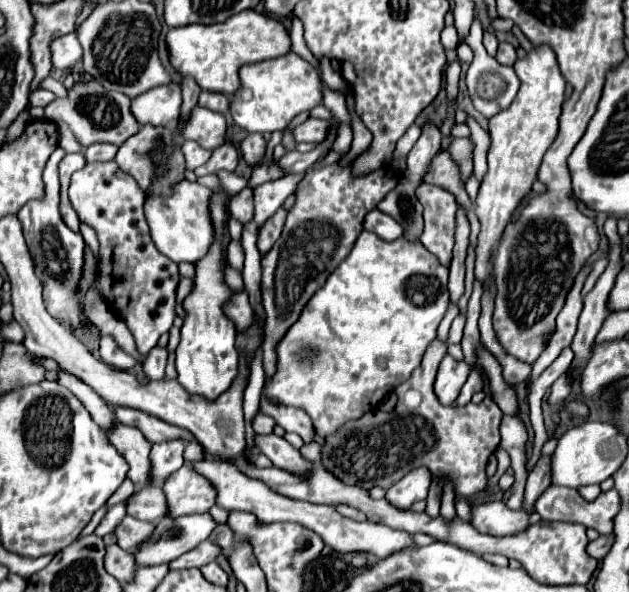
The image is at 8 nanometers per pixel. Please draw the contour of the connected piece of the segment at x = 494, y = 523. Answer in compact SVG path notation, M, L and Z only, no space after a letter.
M501 500L471 506L471 526L483 534L517 534L529 526L529 516L523 510L509 510Z

